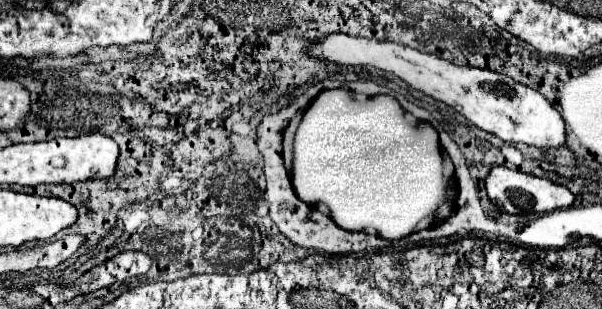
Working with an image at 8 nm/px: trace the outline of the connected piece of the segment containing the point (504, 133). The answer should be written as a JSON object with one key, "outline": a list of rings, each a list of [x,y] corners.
{"outline":[[[342,32],[326,34],[306,46],[306,54],[312,60],[338,66],[372,66],[390,72],[410,84],[412,88],[440,100],[460,114],[464,114],[474,126],[484,132],[496,134],[506,142],[522,142],[538,148],[554,148],[566,142],[564,120],[554,110],[554,106],[530,86],[514,82],[510,76],[492,70],[480,70],[470,66],[456,66],[434,54],[376,38],[348,36]]]}

